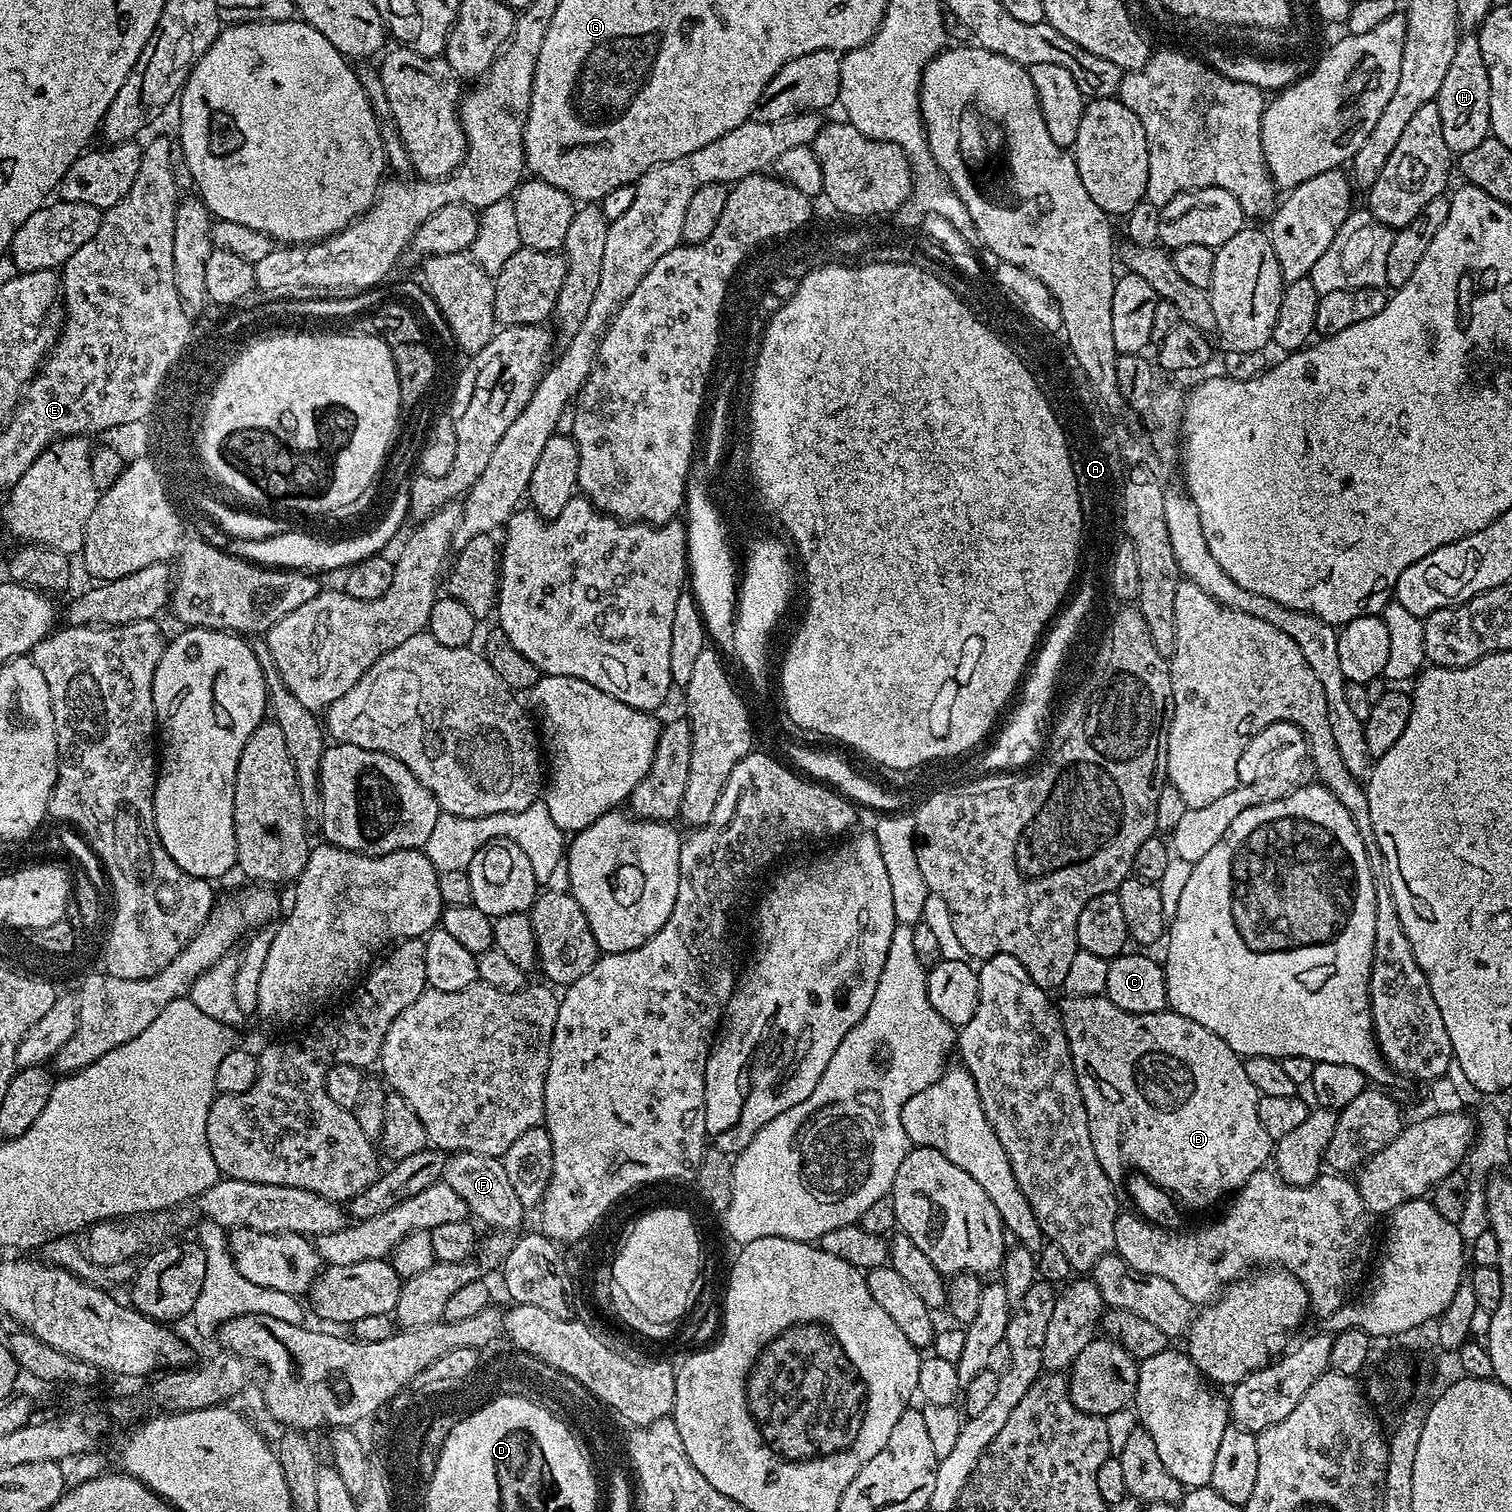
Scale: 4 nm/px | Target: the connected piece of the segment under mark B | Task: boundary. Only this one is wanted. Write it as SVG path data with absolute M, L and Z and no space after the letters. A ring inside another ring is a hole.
M1068 994L1063 998L1065 1000L1058 1004L1058 1011L1068 1039L1068 1049L1072 1055L1076 1079L1083 1085L1080 1093L1088 1115L1092 1149L1102 1170L1106 1170L1106 1174L1111 1180L1123 1181L1129 1170L1135 1170L1146 1174L1159 1188L1164 1188L1167 1192L1172 1193L1185 1209L1208 1208L1223 1192L1232 1194L1239 1190L1246 1182L1246 1178L1250 1178L1250 1174L1261 1171L1267 1165L1264 1163L1267 1160L1269 1163L1273 1159L1274 1142L1270 1138L1270 1134L1266 1134L1262 1122L1258 1122L1258 1102L1261 1095L1256 1091L1254 1082L1250 1082L1241 1056L1230 1046L1226 1046L1226 1042L1222 1042L1222 1038L1218 1038L1218 1034L1206 1030L1206 1026L1198 1026L1198 1022L1171 1010L1154 1014L1130 1014L1126 1010L1118 1010L1118 1006L1114 1006L1114 1002L1110 1002L1108 997L1103 994L1094 996Z

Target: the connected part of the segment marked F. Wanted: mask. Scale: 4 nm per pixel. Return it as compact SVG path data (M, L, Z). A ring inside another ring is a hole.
M457 1152L449 1155L444 1161L443 1183L455 1190L466 1202L469 1213L477 1216L488 1230L500 1234L512 1234L512 1231L523 1222L526 1209L518 1202L518 1194L510 1187L510 1178L506 1178L503 1159L499 1156Z

